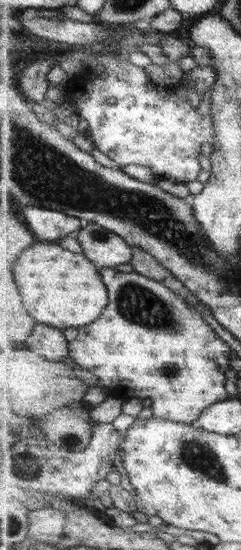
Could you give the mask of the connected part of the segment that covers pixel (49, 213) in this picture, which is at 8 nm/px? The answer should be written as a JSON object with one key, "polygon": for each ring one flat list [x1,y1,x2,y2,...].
{"polygon":[[21,206,20,214,40,241,58,243,68,234,76,233,81,229,81,218,68,216,64,212,53,209]]}

